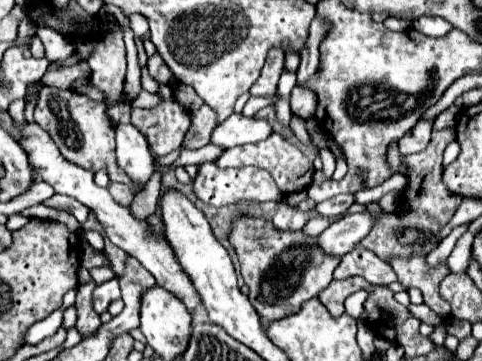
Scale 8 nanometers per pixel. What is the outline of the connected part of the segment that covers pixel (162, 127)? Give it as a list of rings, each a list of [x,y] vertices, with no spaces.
[[[162,84],[160,94],[164,98],[162,104],[158,104],[152,110],[132,108],[132,124],[146,134],[150,148],[158,154],[170,154],[176,150],[184,134],[190,128],[190,114],[172,100],[172,88]]]

